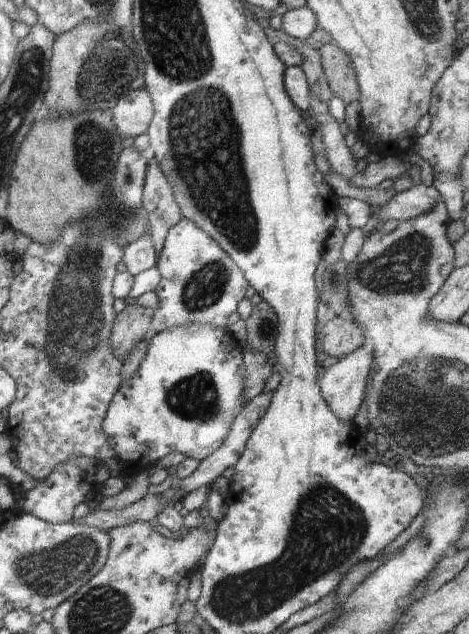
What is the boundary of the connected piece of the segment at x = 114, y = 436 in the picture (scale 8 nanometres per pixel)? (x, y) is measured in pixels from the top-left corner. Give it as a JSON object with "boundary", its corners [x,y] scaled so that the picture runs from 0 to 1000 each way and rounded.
{"boundary":[[[409,509],[367,516],[333,525],[318,539],[318,554],[311,565],[290,584],[281,596],[260,603],[254,618],[245,621],[232,640],[226,662],[220,666],[224,683],[230,686],[232,697],[247,705],[252,716],[252,729],[260,748],[292,748],[309,737],[330,733],[333,729],[354,722],[362,713],[380,711],[394,716],[397,721],[409,721],[433,727],[437,722],[456,716],[475,697],[484,694],[484,688],[493,683],[495,670],[503,658],[522,645],[527,634],[522,632],[522,603],[527,599],[527,580],[518,563],[522,547],[503,536],[503,533],[484,521],[484,517],[465,517],[435,509]]]}

